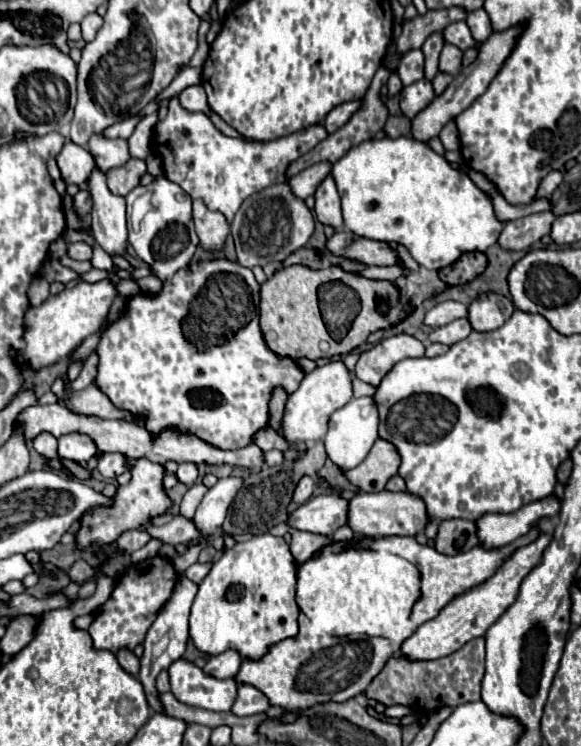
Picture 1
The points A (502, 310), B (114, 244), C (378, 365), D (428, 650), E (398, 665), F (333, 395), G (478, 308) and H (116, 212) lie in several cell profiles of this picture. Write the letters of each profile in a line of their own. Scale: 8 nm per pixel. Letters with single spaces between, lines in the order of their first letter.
A G
B H
C
D
E
F

